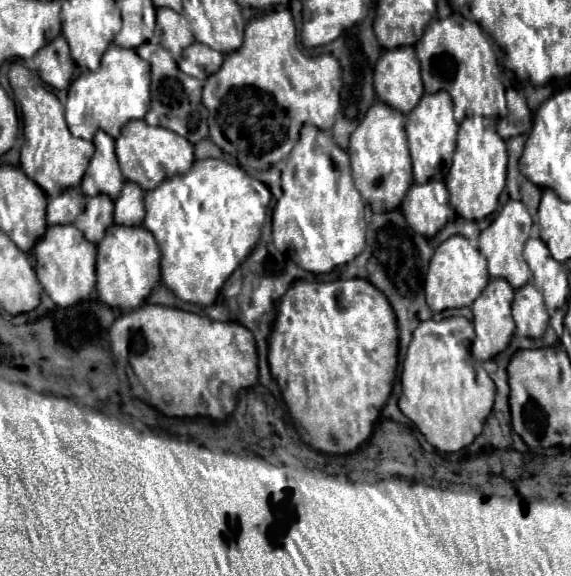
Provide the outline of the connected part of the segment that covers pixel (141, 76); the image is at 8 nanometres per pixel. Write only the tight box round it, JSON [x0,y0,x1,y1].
[65,44,151,140]

